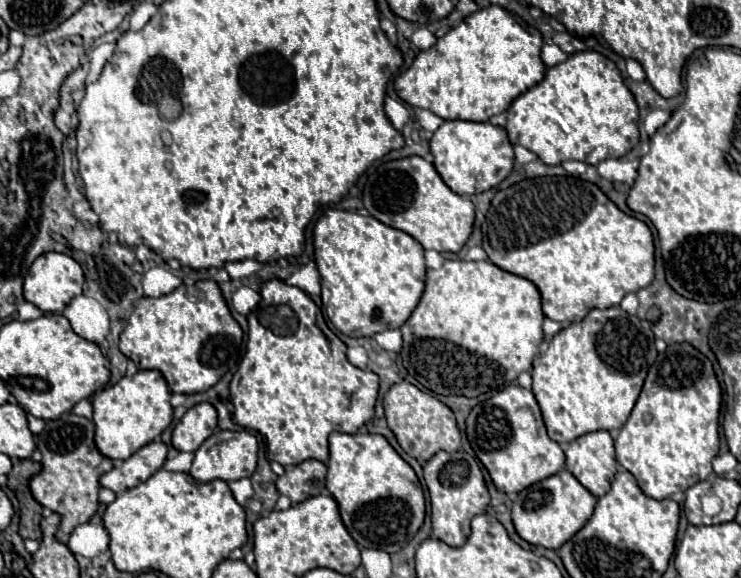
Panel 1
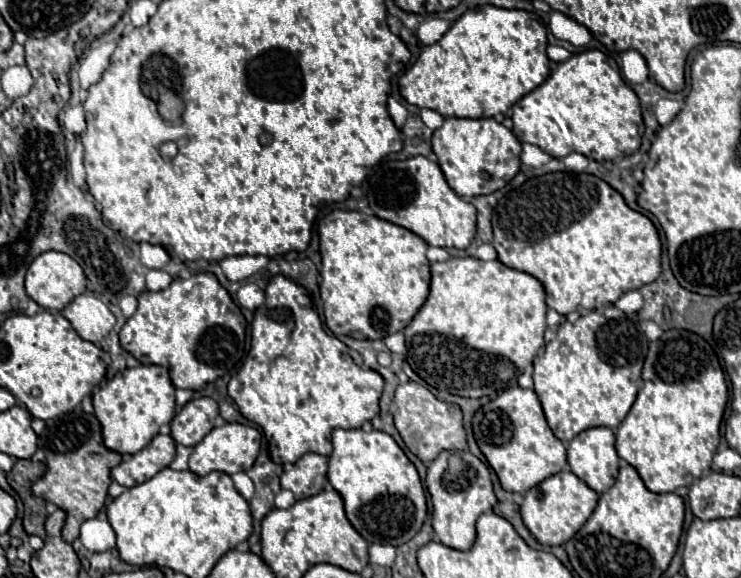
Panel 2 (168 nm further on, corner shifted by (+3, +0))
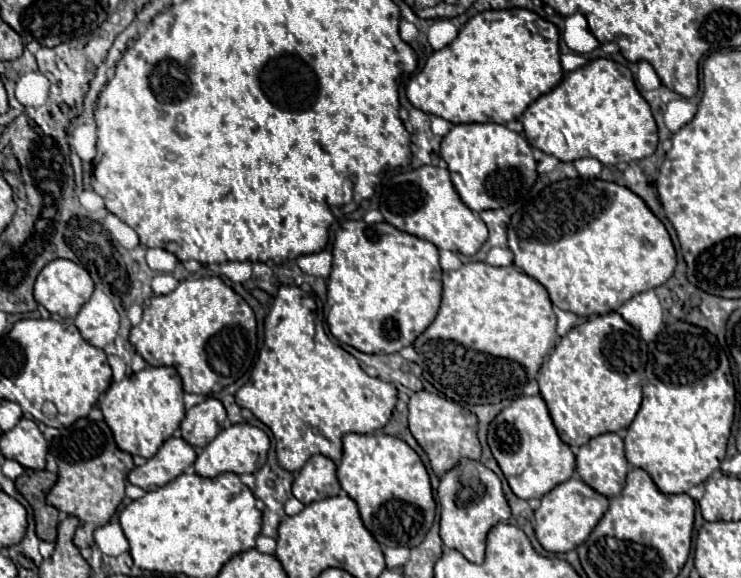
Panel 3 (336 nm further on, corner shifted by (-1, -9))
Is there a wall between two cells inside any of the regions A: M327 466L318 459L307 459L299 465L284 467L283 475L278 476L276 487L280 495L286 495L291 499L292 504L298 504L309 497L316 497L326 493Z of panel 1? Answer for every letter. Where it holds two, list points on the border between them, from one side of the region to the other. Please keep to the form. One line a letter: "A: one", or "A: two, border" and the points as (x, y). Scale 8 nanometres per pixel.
A: one

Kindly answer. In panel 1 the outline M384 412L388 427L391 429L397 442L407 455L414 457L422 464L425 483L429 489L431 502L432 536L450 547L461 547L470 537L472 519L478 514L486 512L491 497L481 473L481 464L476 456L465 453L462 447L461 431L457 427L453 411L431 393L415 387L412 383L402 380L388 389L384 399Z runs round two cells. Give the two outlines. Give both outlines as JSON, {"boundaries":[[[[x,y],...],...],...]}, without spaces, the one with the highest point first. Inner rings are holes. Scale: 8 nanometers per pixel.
{"boundaries":[[[[402,380],[388,389],[384,399],[384,412],[388,427],[407,455],[425,464],[439,451],[455,452],[462,447],[461,431],[453,411],[431,393]]],[[[464,450],[439,451],[422,464],[431,502],[432,536],[450,547],[461,547],[470,537],[472,519],[486,512],[491,497],[476,456]]]]}

